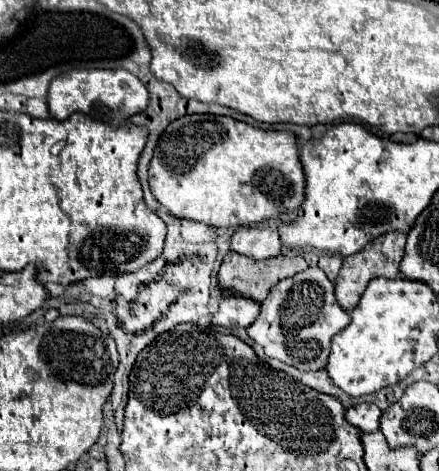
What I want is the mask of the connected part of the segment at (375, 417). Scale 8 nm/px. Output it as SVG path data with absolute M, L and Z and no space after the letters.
M357 404L351 406L345 414L345 418L357 426L361 432L375 432L379 430L379 418L381 418L381 410L375 404Z

